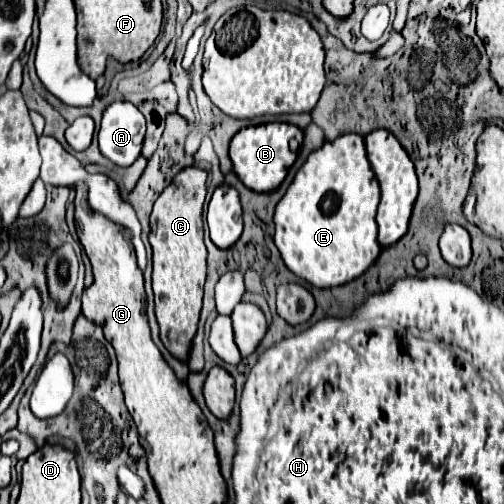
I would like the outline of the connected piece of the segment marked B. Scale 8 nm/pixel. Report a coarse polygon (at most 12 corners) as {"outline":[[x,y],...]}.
{"outline":[[296,125],[246,127],[230,141],[248,189],[276,189],[296,161]]}

